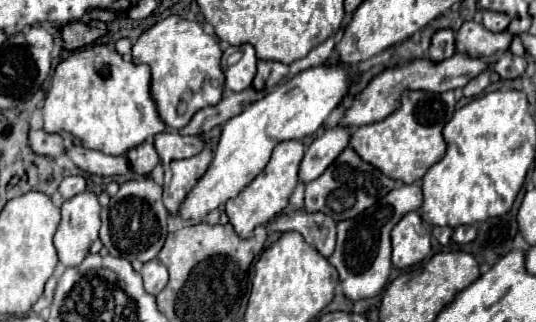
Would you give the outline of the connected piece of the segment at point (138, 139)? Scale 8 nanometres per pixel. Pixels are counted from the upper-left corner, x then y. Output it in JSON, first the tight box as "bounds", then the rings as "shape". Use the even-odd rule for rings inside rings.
{"bounds":[42,44,166,156],"shape":[[[104,44],[86,46],[56,66],[42,114],[44,130],[68,132],[84,148],[110,156],[120,156],[166,130],[150,96],[150,68],[126,62]]]}

